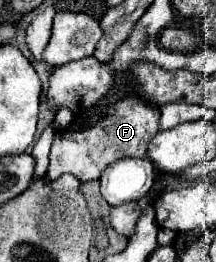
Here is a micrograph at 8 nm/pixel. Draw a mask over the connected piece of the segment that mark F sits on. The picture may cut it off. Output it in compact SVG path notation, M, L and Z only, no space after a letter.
M126 98L122 102L112 104L108 108L108 116L90 130L56 132L50 150L50 166L44 180L52 182L62 174L74 174L82 182L88 182L88 180L98 180L106 164L112 164L122 156L150 160L148 144L158 134L158 120L160 120L160 110L154 104L142 98Z

